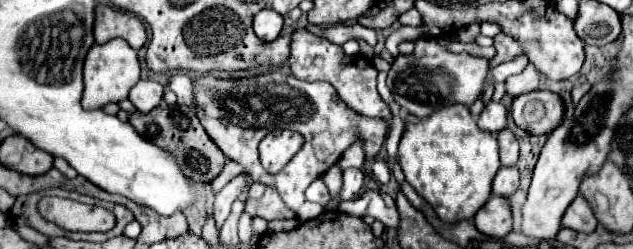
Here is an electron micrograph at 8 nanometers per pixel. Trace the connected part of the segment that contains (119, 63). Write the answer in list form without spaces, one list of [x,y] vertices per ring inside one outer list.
[[[112,39],[104,45],[92,45],[84,63],[84,109],[100,109],[106,103],[118,103],[128,97],[128,91],[140,81],[140,61],[136,51],[124,39]]]

